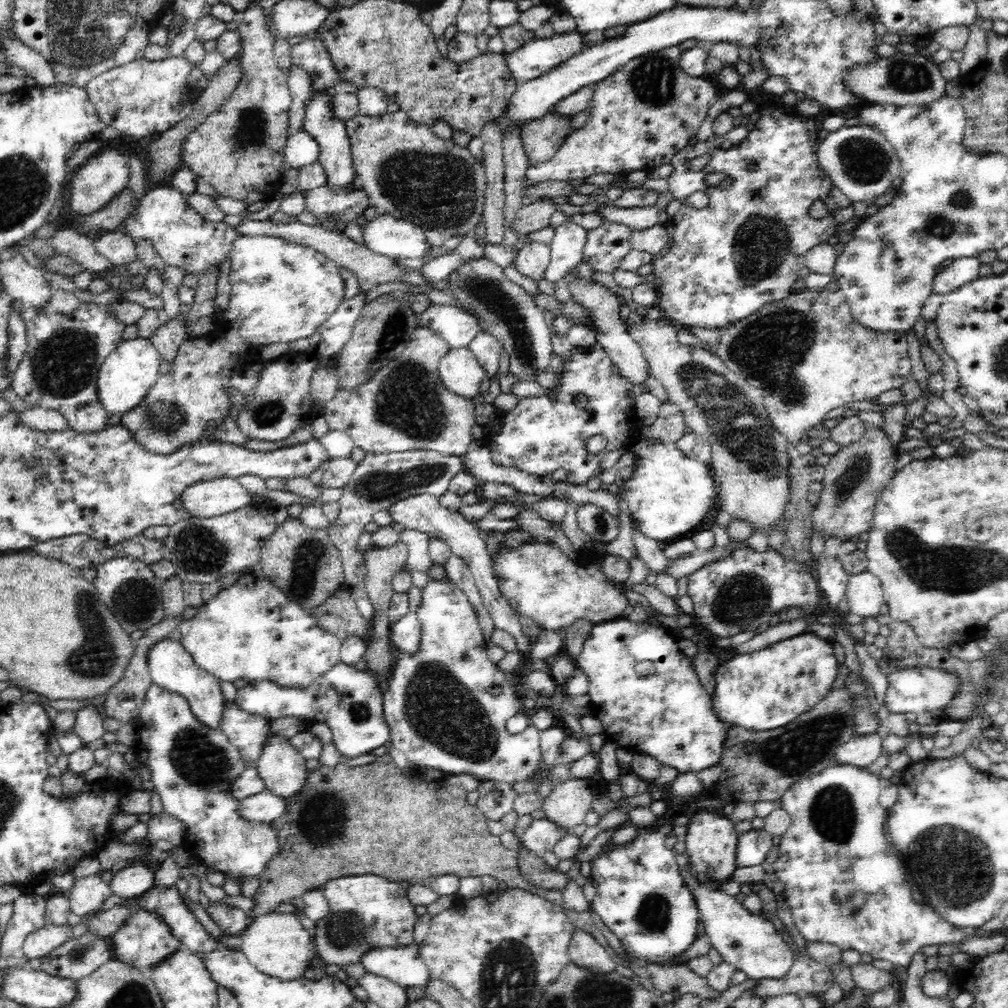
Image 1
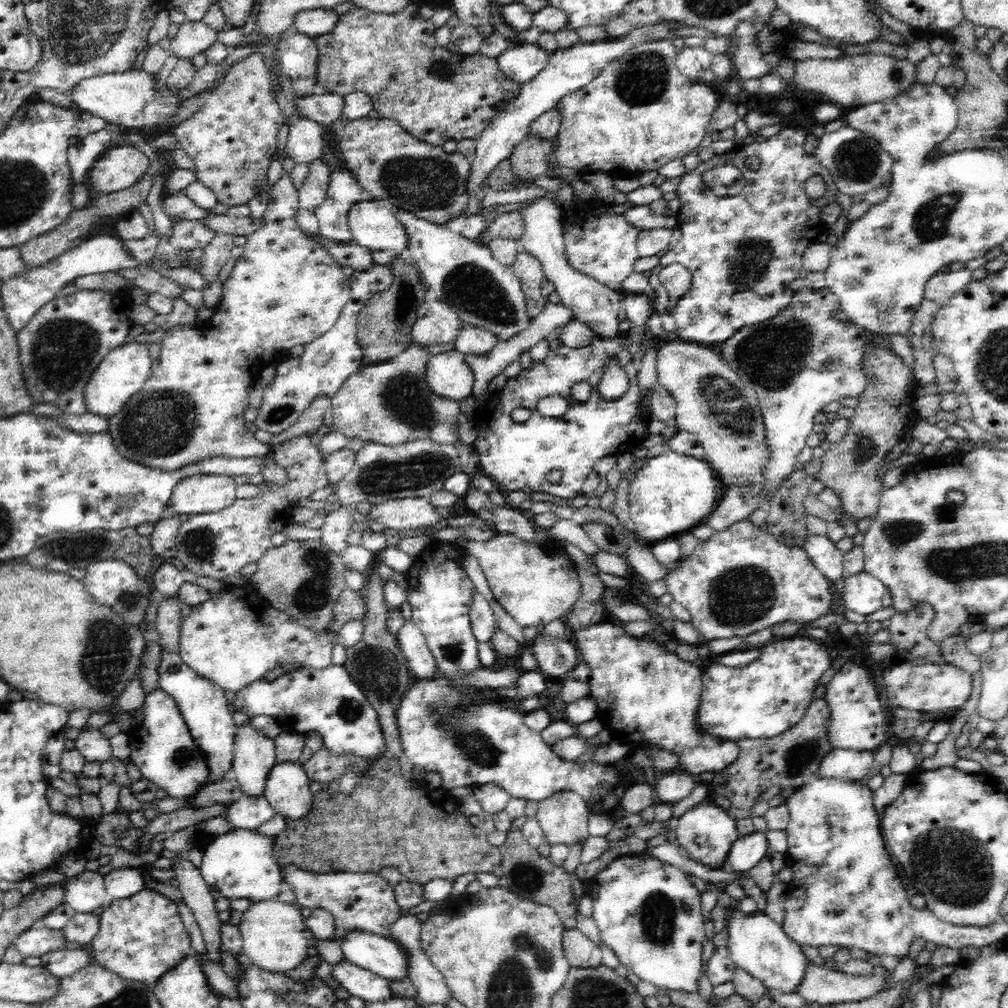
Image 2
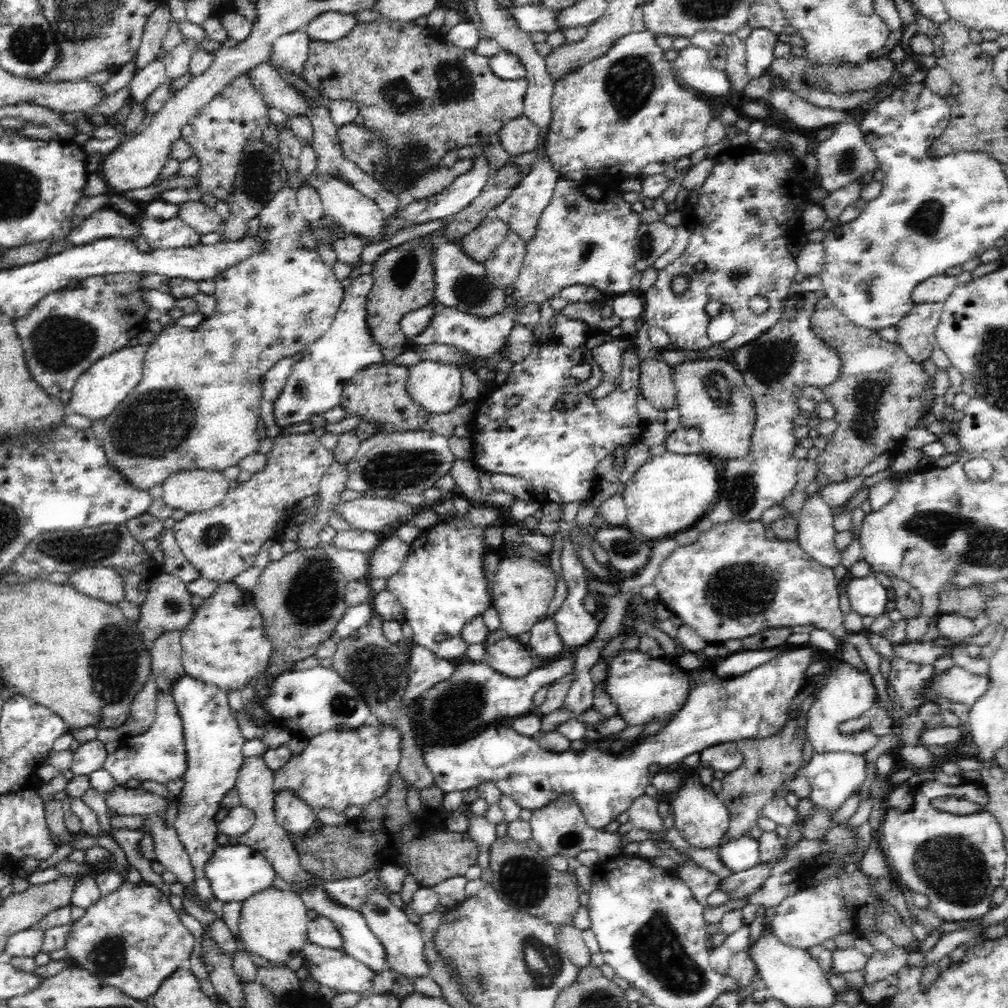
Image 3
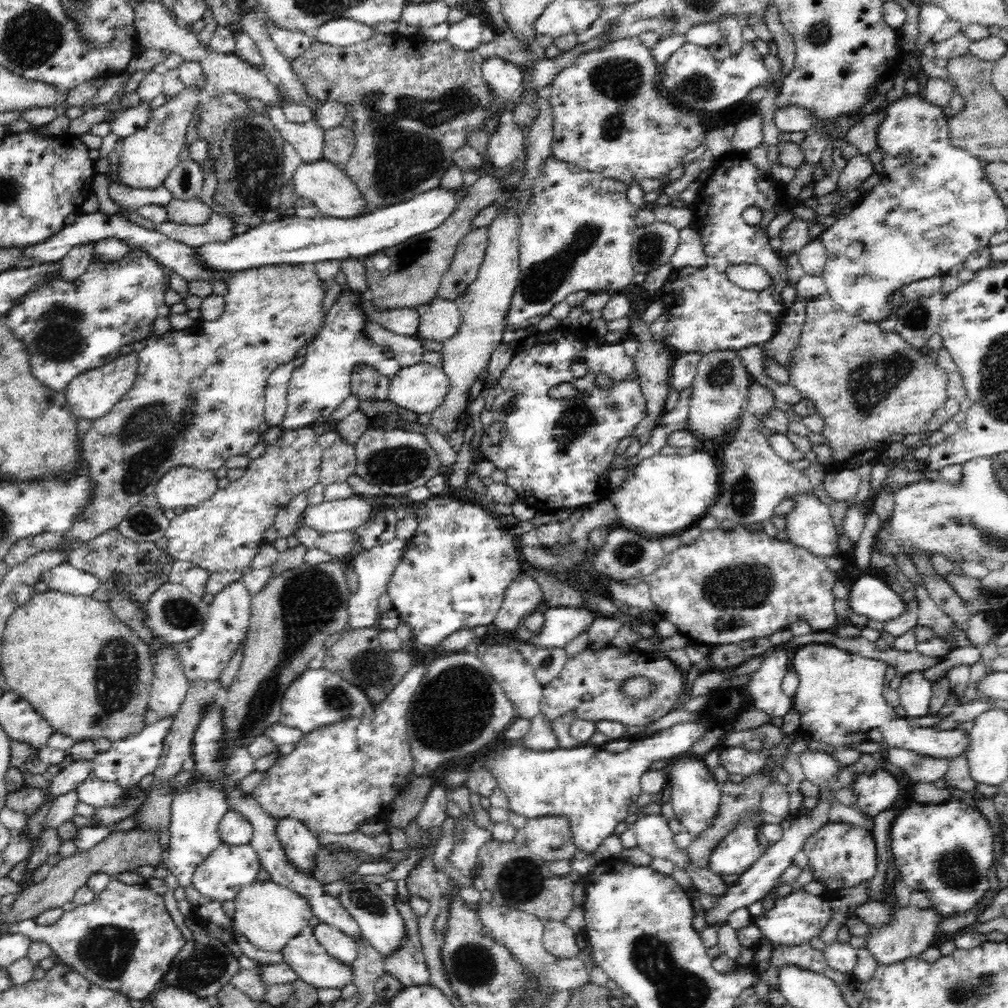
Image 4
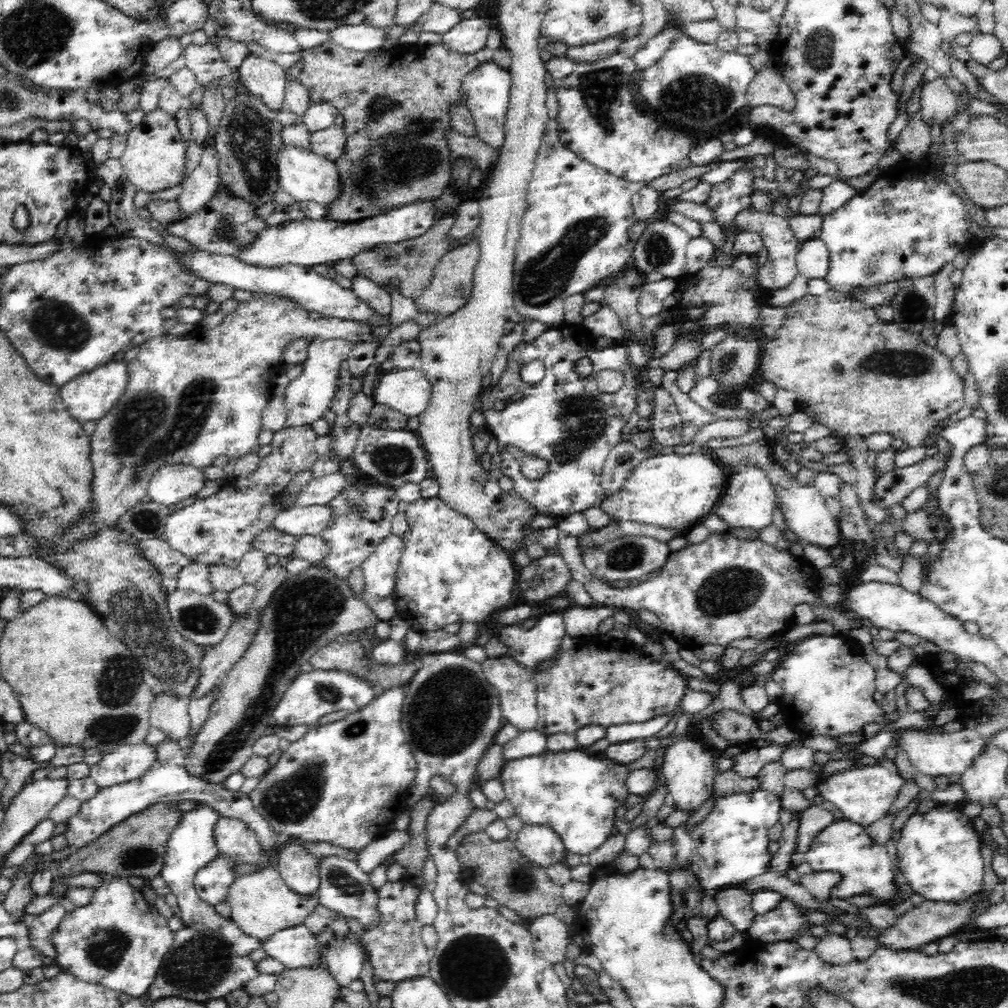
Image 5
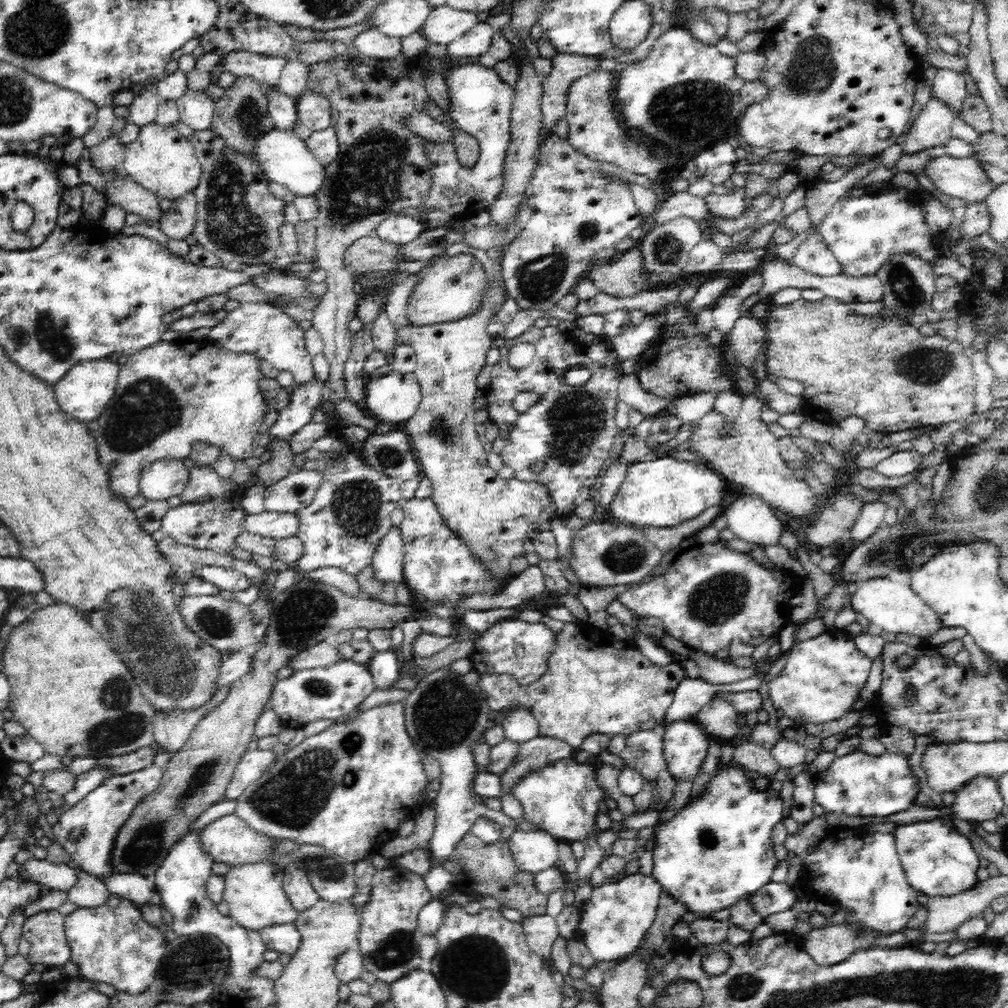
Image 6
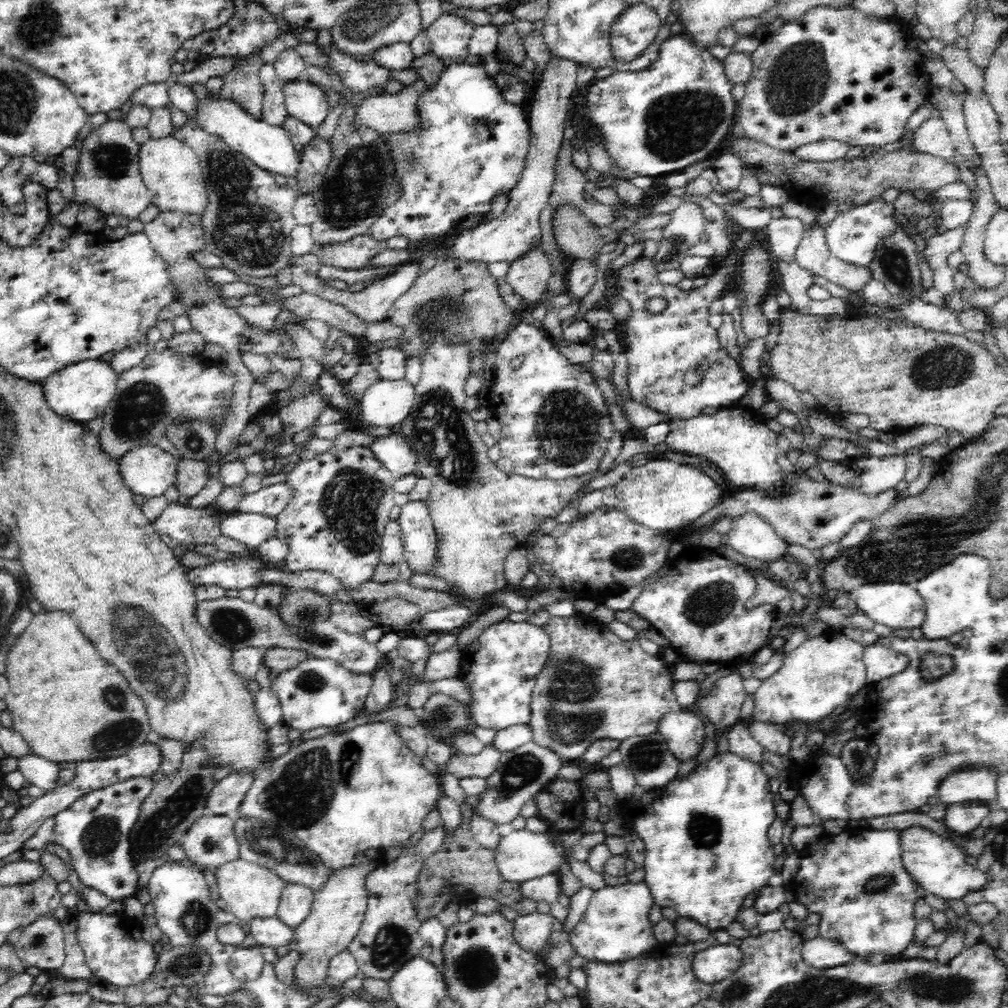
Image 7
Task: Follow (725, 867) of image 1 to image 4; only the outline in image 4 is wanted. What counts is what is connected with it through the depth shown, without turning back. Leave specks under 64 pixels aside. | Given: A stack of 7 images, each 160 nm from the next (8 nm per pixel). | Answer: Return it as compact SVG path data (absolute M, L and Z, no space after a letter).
M680 757L680 760L674 760L668 766L668 776L670 776L668 786L672 786L672 796L670 796L669 802L674 806L675 819L680 821L682 830L689 832L692 837L698 836L700 832L711 827L714 816L718 814L722 783L718 783L715 778L712 778L706 764L698 758Z

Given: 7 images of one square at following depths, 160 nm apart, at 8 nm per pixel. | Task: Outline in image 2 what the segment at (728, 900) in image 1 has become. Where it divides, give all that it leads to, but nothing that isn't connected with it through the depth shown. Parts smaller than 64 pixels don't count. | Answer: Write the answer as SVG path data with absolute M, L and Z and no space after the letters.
M729 907L728 914L730 915L725 921L728 931L726 945L732 962L763 982L767 989L775 988L783 993L797 991L807 965L806 955L800 945L783 931L780 924L763 912L754 916L744 916L738 909L732 910Z

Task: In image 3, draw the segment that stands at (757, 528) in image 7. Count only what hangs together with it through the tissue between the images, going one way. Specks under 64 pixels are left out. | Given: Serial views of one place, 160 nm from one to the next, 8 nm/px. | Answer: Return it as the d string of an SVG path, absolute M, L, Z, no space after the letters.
M804 291L791 295L784 314L772 328L752 343L732 351L733 363L743 374L746 389L754 399L755 430L746 456L726 460L722 496L706 514L713 524L758 521L765 510L780 505L797 483L797 458L793 450L799 440L794 436L797 425L792 420L804 414L796 403L801 396L798 387L822 388L839 376L838 354L822 343L810 328L814 306L820 297L821 294Z

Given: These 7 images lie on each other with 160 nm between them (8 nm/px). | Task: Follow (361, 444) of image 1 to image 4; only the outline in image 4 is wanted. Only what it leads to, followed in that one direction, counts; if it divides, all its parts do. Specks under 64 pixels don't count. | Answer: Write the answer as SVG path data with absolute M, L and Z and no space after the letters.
M358 366L351 376L351 392L358 400L387 400L390 379L373 366Z

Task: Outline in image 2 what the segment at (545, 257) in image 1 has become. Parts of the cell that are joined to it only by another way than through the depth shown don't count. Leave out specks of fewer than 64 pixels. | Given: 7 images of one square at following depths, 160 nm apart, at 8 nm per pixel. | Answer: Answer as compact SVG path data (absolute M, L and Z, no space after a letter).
M521 249L511 269L521 281L526 298L526 313L532 318L538 316L547 303L547 298L542 295L541 290L545 276L540 259Z

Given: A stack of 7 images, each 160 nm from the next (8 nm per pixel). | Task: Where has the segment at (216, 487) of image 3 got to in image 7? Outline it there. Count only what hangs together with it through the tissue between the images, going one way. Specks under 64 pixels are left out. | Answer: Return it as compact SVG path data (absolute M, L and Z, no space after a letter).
M156 444L136 445L120 460L119 474L134 493L147 498L164 495L176 482L176 458Z

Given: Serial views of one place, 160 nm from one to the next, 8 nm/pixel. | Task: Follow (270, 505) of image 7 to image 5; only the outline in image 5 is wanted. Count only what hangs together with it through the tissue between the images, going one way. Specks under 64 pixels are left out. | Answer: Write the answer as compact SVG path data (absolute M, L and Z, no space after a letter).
M340 472L312 477L297 496L295 504L300 506L328 504L332 498L336 498L344 490L346 484L348 484L348 479Z

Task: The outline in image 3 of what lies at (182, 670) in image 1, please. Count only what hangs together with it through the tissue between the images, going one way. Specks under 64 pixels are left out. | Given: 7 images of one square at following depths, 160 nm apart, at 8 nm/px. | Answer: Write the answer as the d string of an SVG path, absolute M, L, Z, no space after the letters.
M184 676L174 681L172 697L183 724L187 757L187 770L183 788L178 795L174 827L190 857L198 894L204 901L209 901L214 893L205 875L205 864L214 849L218 848L215 840L219 833L213 818L220 808L222 797L235 786L244 760L242 745L245 738L241 728L238 728L237 719L230 716L232 710L226 691Z

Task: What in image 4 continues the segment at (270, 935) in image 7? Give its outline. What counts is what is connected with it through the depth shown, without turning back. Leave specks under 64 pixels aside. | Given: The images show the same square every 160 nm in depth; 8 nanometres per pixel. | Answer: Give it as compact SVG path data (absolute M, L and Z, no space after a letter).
M312 926L303 928L281 950L283 962L296 970L298 978L316 988L344 988L354 982L352 965L340 963L317 941Z

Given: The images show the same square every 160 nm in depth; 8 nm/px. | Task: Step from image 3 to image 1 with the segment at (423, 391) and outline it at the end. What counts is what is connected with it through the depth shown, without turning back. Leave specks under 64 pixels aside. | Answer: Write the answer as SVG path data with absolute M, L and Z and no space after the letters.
M468 347L448 350L438 364L438 378L442 386L466 398L472 399L479 394L484 376L484 367Z

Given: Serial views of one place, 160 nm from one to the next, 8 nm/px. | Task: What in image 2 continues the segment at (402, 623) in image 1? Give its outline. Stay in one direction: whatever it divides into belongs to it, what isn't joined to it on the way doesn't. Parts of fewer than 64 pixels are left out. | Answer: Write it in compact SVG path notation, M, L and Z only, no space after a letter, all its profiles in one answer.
M412 619L398 630L397 642L401 653L406 658L406 663L410 673L414 678L434 682L436 677L436 661L430 653L430 648L425 642L422 632L416 627Z

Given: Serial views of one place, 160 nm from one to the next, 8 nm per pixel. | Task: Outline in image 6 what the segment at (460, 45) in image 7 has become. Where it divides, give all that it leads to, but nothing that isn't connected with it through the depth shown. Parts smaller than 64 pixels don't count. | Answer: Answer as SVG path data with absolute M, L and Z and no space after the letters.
M439 6L429 12L421 27L427 40L447 46L449 42L465 35L477 22L475 12Z

